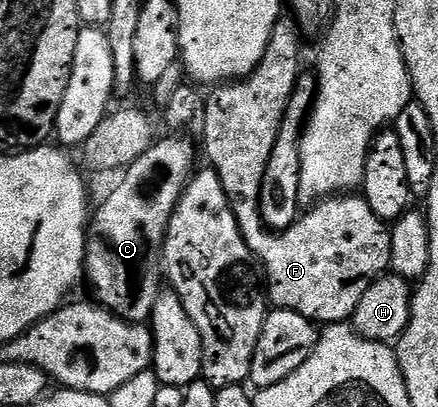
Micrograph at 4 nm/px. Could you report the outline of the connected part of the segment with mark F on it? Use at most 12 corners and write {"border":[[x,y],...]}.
{"border":[[279,19],[256,71],[206,96],[209,167],[264,269],[269,303],[349,321],[391,271],[358,194],[283,232],[260,188],[303,67]]}

